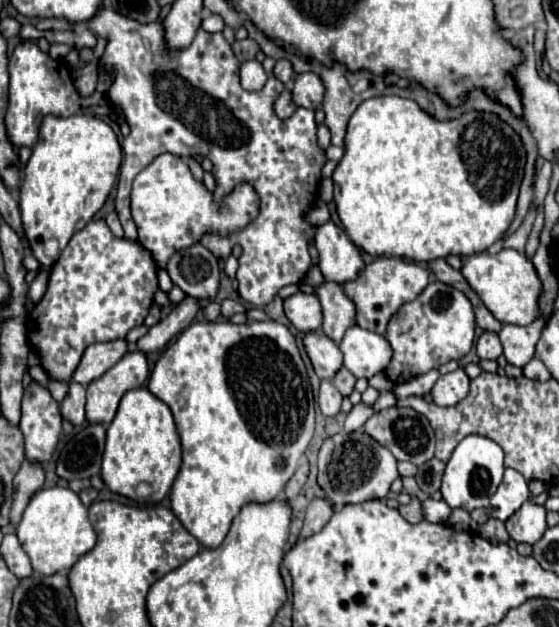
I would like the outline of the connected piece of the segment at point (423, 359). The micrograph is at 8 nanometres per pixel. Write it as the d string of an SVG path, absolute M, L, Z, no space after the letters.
M431 282L413 302L407 302L397 310L397 314L393 314L385 330L385 338L391 344L393 358L383 374L393 384L427 374L449 360L461 360L471 350L475 338L475 314L471 302L453 286Z

